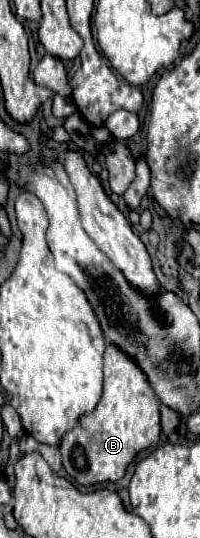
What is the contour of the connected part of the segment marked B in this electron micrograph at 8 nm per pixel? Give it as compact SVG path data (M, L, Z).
M107 346L104 353L104 378L103 396L97 404L97 408L91 414L81 416L79 424L69 430L63 440L61 440L61 456L63 456L63 468L67 474L81 486L91 486L91 484L103 484L103 482L117 482L125 476L129 464L133 458L147 448L155 448L161 438L161 418L159 418L159 400L153 394L153 388L149 386L145 374L137 368L137 364L123 354L115 346Z

